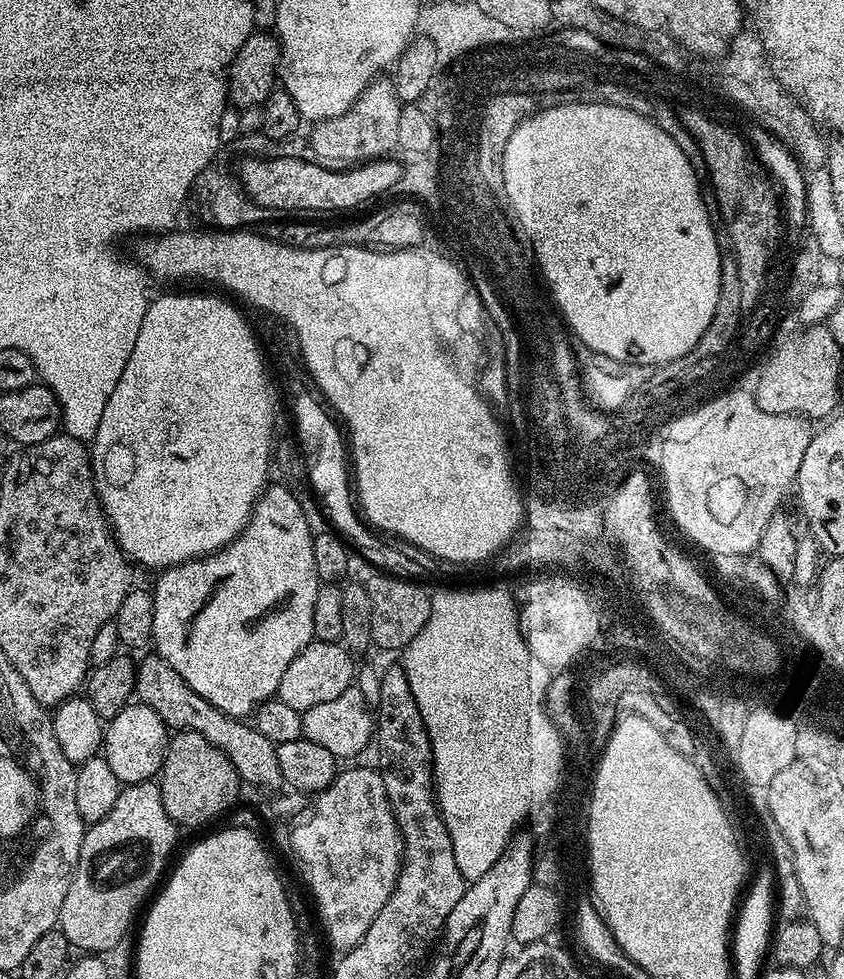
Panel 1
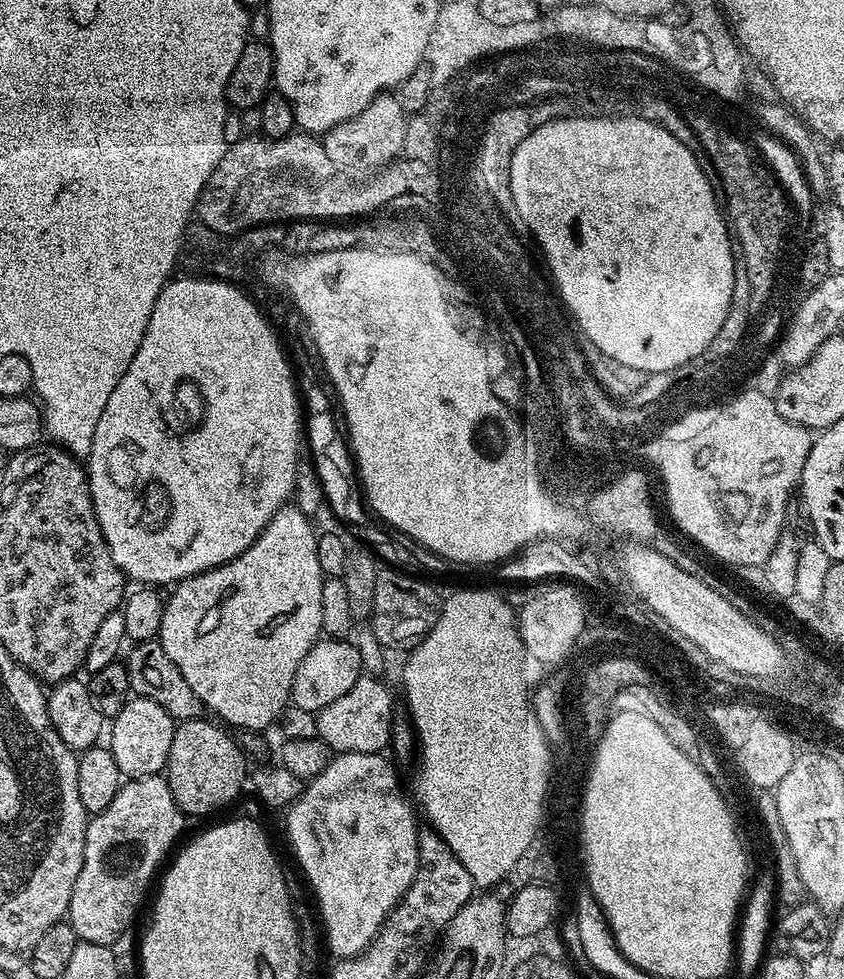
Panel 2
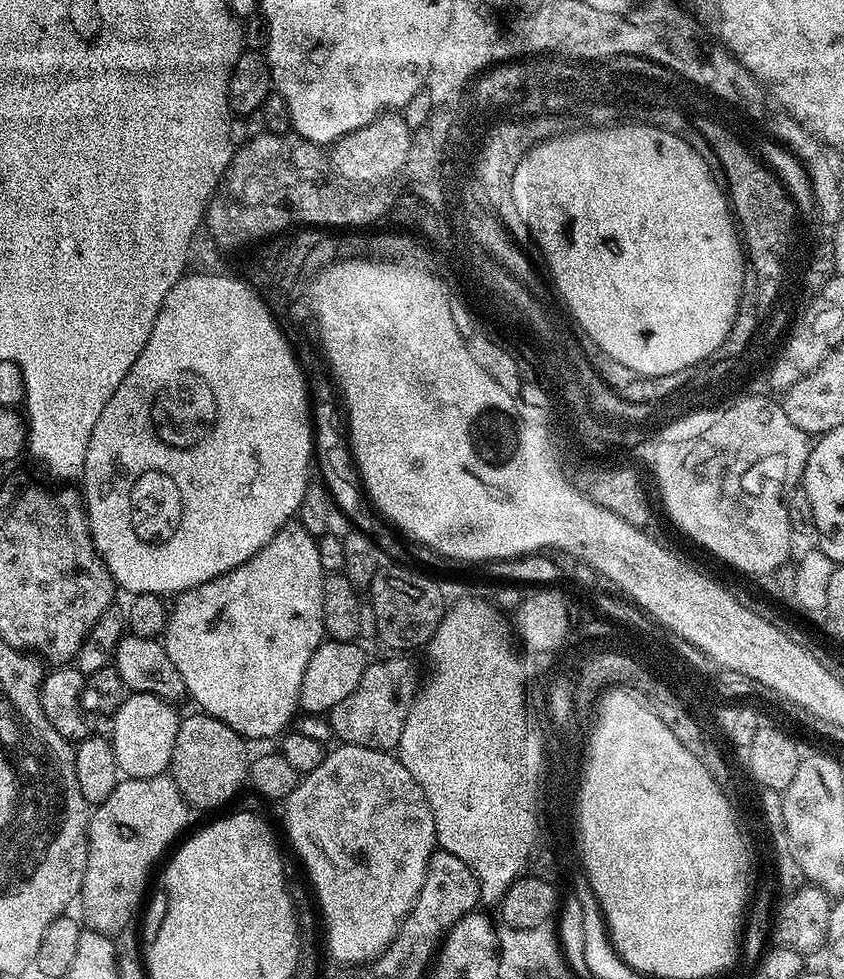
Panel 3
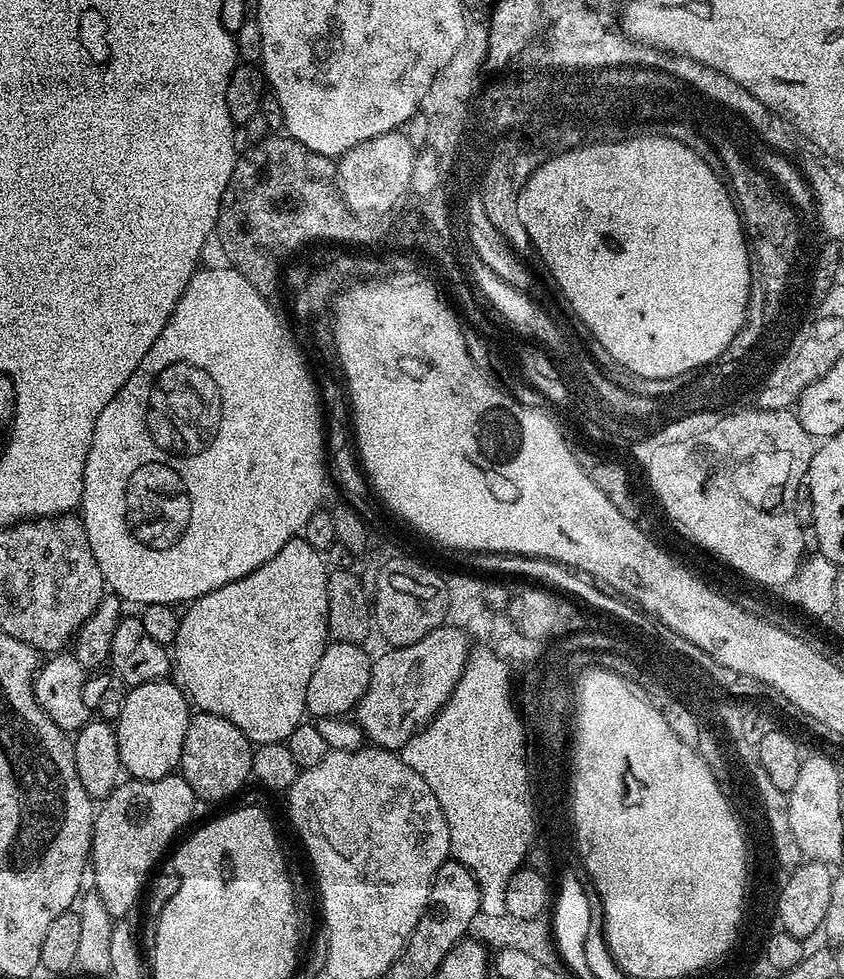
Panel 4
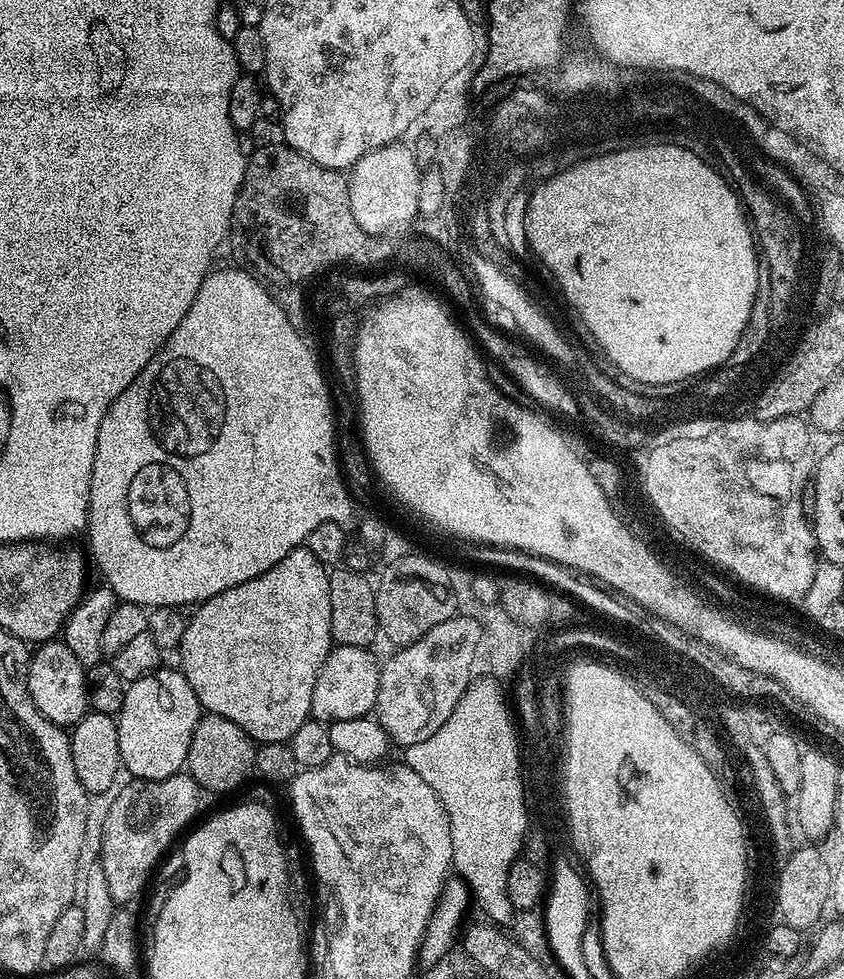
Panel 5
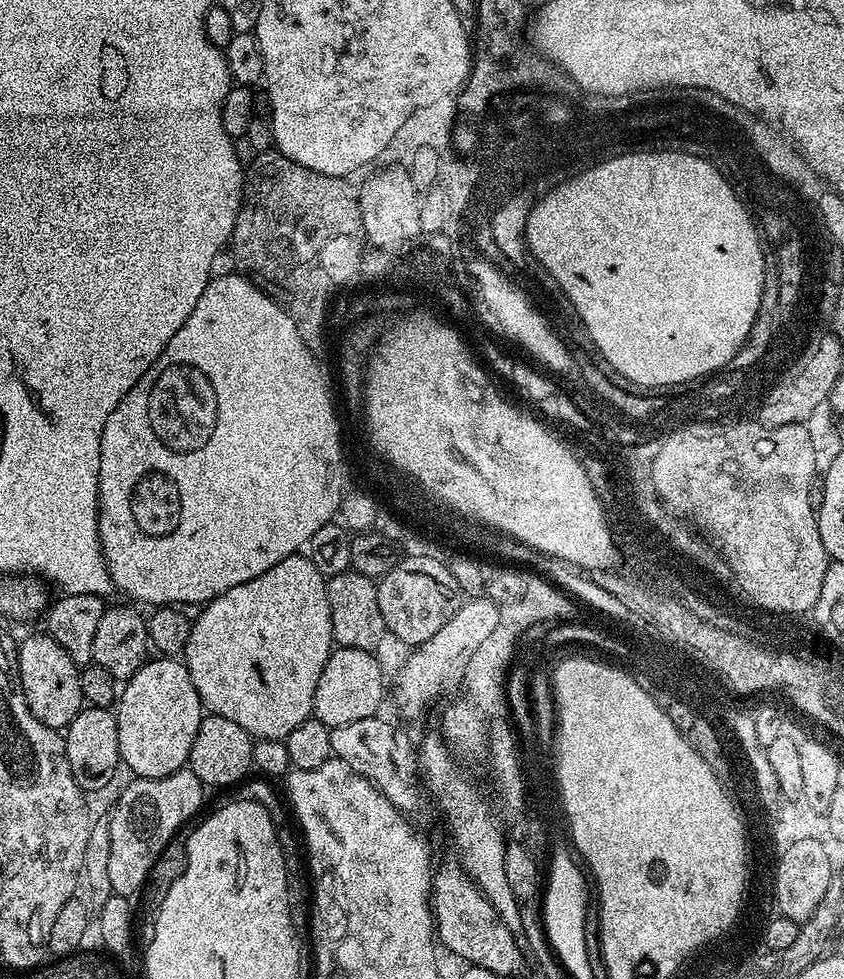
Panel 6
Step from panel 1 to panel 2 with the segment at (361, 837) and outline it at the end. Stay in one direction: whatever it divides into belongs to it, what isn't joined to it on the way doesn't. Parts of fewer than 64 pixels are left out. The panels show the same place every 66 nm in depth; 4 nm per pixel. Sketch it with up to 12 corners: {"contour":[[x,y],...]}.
{"contour":[[378,752],[329,759],[287,809],[333,957],[365,952],[420,869]]}

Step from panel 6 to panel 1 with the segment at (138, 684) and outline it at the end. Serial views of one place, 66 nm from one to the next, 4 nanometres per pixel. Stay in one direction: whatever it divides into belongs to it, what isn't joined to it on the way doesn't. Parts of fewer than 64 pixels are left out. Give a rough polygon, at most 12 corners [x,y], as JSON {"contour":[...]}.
{"contour":[[130,702],[107,721],[102,755],[121,785],[152,780],[169,728]]}

